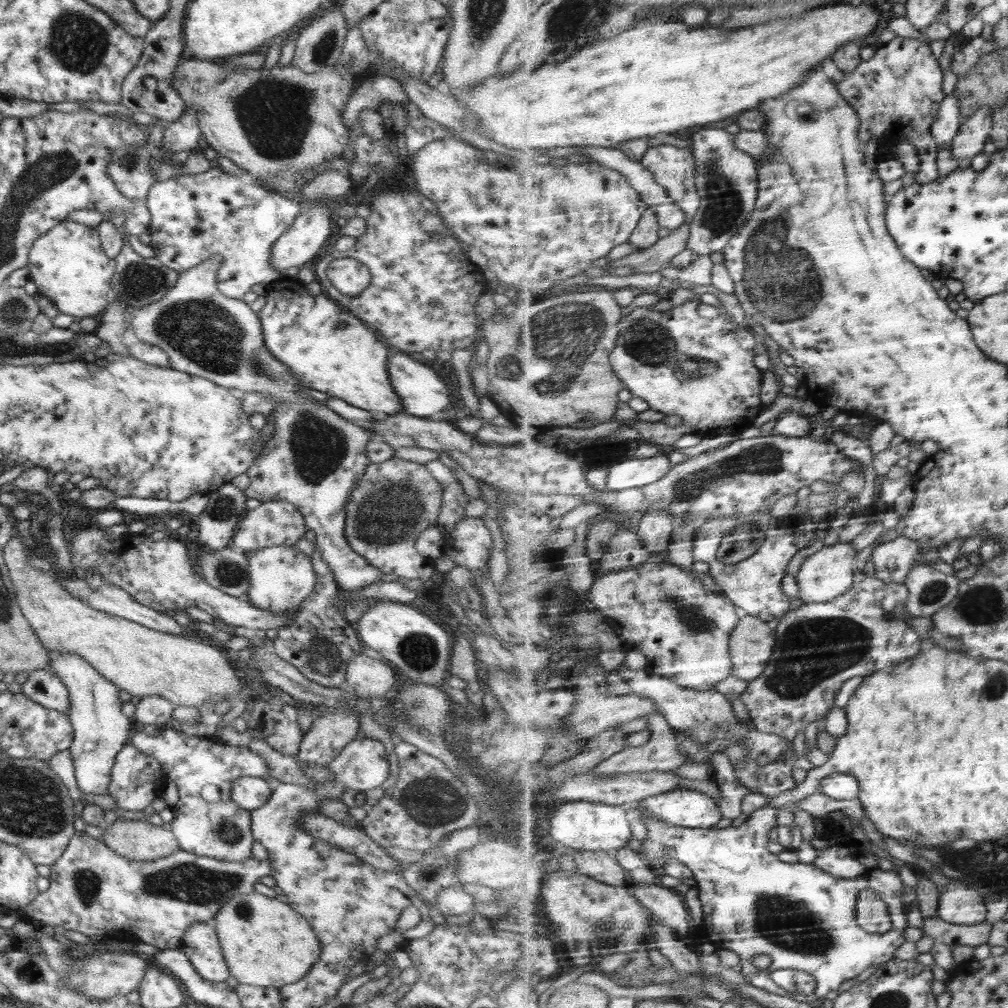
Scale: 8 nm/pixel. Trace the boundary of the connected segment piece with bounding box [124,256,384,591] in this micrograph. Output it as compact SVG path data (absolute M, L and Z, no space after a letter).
M214 256L194 268L182 271L176 284L156 302L140 307L124 305L130 328L138 341L158 346L168 354L170 368L207 378L224 389L238 389L245 394L259 392L262 397L269 397L277 403L275 410L267 417L268 422L272 422L274 426L274 434L265 442L260 455L256 456L255 462L252 462L246 473L250 477L250 484L244 490L244 496L247 499L256 498L262 503L280 499L296 506L304 517L307 529L315 534L314 545L320 550L342 591L358 591L378 582L384 574L375 570L366 562L365 557L352 550L345 536L344 521L348 498L372 464L366 450L375 434L345 420L309 394L305 394L303 389L306 387L301 386L300 379L288 369L288 365L272 356L270 349L264 345L264 333L258 313L252 311L242 299L230 298L218 290L216 278L220 261L220 256Z

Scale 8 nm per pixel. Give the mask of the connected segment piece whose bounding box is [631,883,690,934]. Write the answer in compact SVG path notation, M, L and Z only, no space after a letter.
M662 884L639 885L631 892L654 915L658 916L670 927L680 930L682 934L690 932L690 912L686 900L676 894L673 888Z

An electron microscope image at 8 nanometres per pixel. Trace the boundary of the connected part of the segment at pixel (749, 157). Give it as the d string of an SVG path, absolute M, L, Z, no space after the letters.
M722 128L702 129L692 140L699 174L696 178L703 205L692 220L688 248L699 255L724 252L729 241L754 216L760 195L760 166L755 155L736 146L736 134Z

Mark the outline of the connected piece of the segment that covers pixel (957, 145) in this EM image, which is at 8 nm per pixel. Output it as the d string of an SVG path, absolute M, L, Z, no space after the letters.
M986 106L969 118L953 140L953 157L958 162L974 160L984 152L994 130L994 108Z

